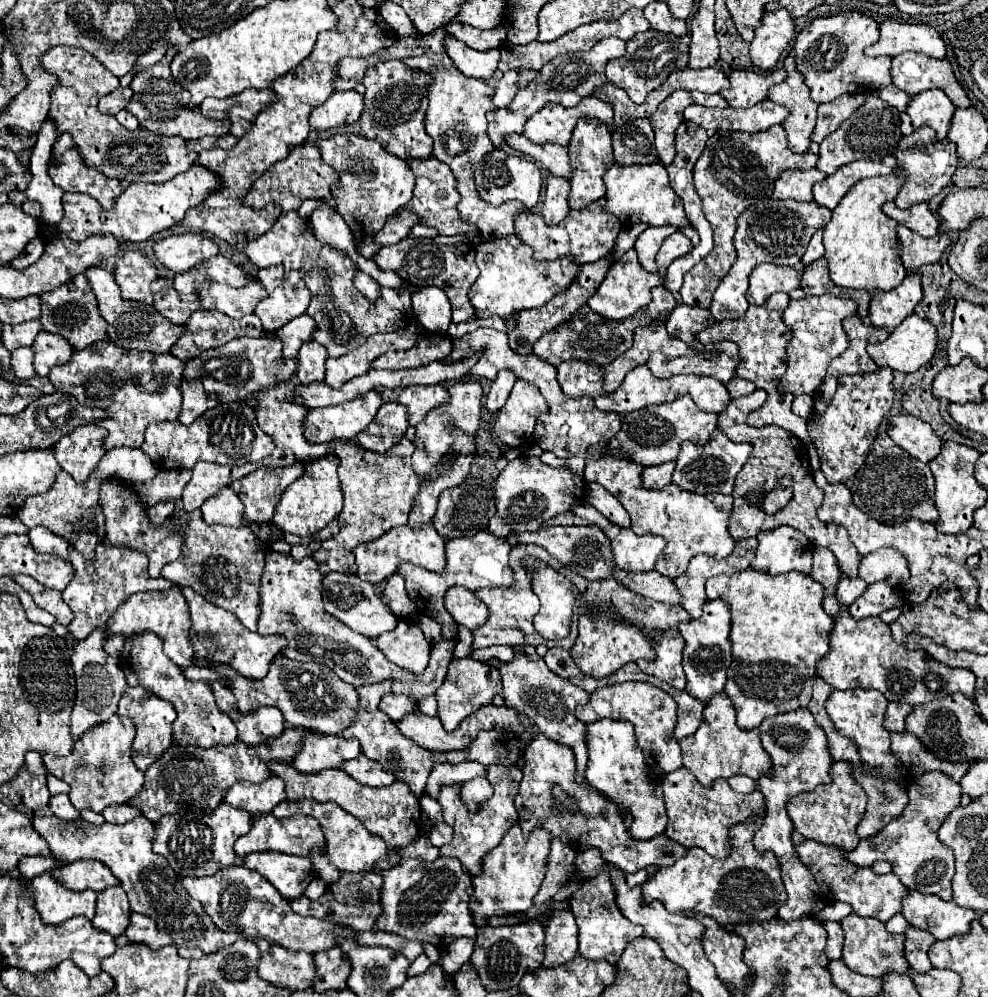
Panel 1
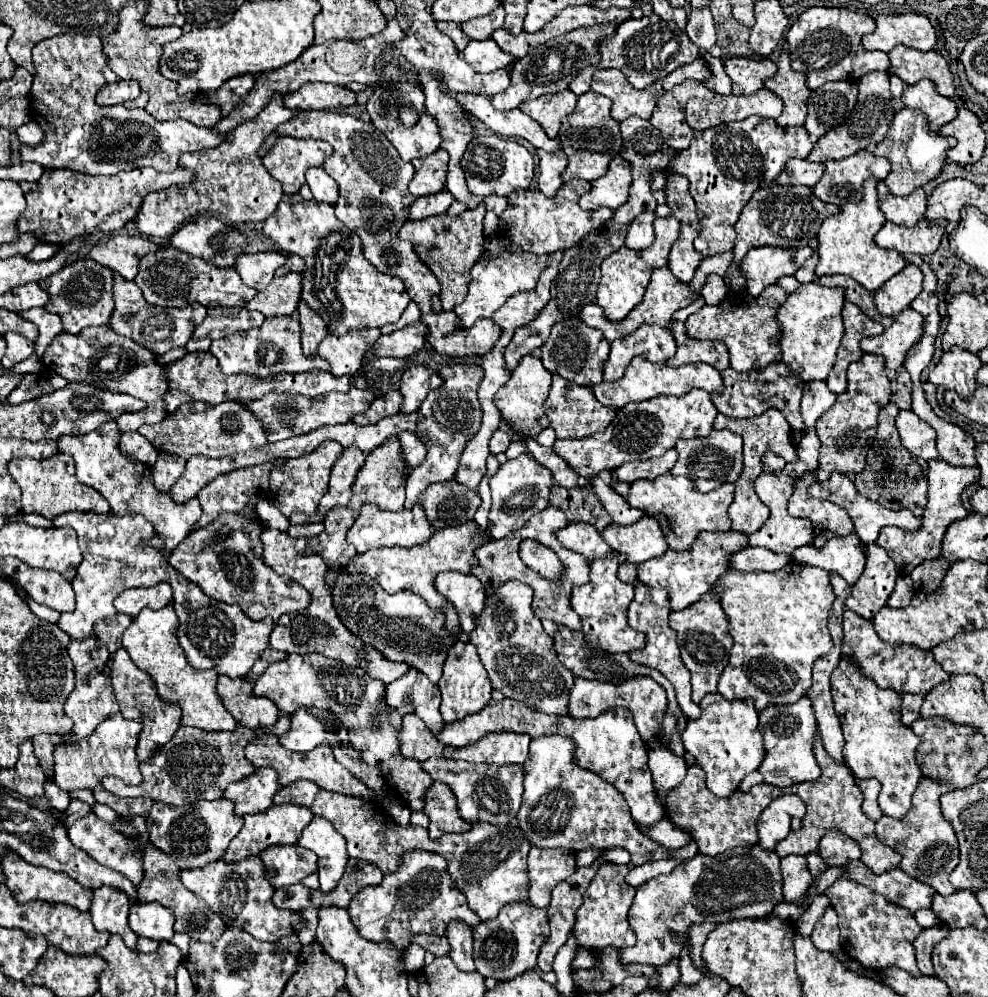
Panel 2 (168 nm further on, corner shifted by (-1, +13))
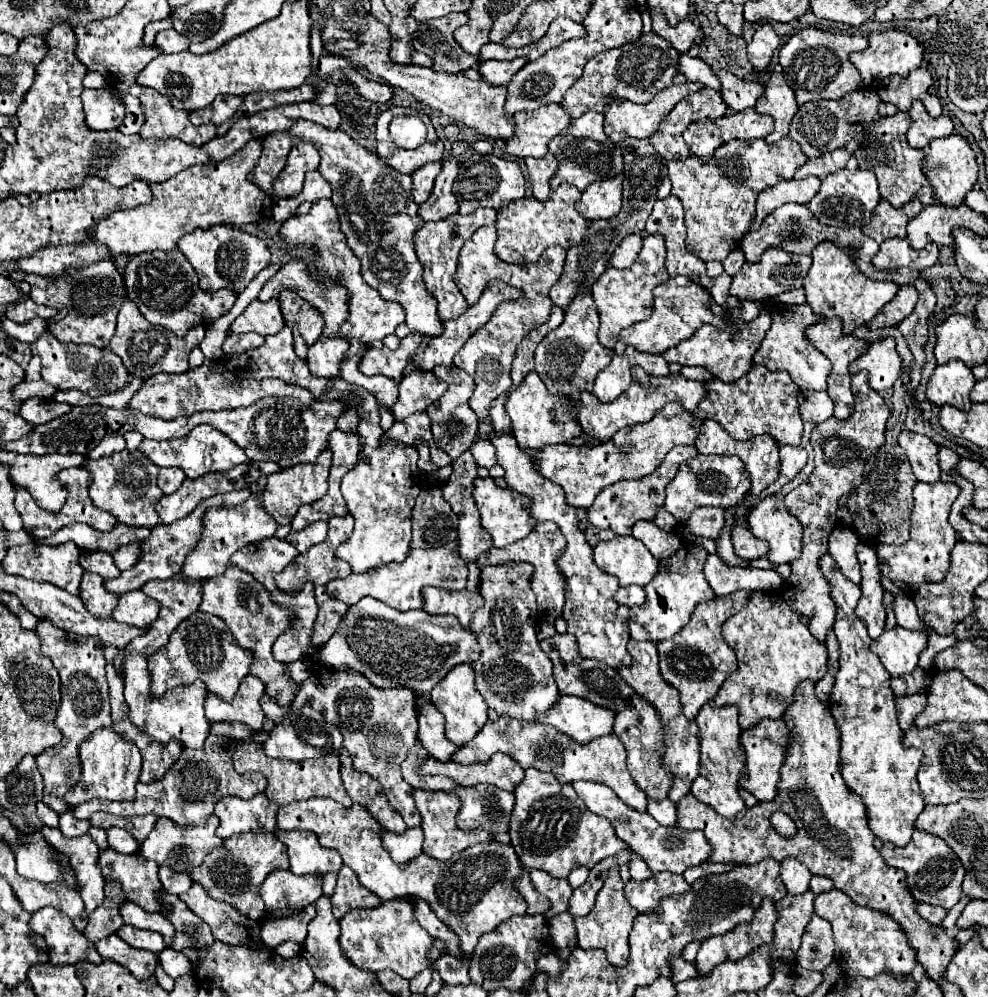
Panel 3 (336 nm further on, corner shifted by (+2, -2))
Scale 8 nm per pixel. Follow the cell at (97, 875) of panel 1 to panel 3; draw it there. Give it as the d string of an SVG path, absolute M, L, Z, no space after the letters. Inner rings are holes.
M114 849L100 851L98 857L102 875L116 879L128 901L144 907L144 911L160 911L156 891L162 887L158 881L158 865L144 859L140 853L122 855Z

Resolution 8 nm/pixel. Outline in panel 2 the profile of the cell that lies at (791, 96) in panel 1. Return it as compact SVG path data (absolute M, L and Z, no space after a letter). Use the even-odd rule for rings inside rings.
M783 50L777 60L777 74L765 80L765 88L775 92L783 100L783 112L775 120L779 126L803 126L807 116L809 90L805 88L805 76L793 72L789 52Z

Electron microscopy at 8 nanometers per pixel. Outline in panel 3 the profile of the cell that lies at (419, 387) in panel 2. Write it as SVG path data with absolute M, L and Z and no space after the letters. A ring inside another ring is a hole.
M412 371L402 377L398 387L400 387L400 397L392 413L396 421L404 421L408 415L426 411L426 407L438 401L444 395L448 383L434 377L432 373Z

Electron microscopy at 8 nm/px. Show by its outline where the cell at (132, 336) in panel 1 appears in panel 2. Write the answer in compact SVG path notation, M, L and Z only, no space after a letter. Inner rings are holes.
M115 274L115 284L113 284L113 300L115 300L115 312L111 316L111 328L119 336L127 336L139 346L155 352L155 354L165 354L171 348L185 346L195 328L203 322L207 308L201 304L191 304L189 308L161 308L161 306L149 306L143 300L143 294L139 288L133 284L133 280L125 280L123 276Z

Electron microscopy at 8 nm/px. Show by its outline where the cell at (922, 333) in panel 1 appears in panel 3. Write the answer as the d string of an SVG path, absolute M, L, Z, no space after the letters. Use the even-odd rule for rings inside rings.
M884 337L880 341L874 341L870 349L850 365L850 373L858 373L866 369L870 375L868 377L870 387L876 391L884 391L896 383L896 379L900 377L900 367L902 367L902 359L896 351L894 339Z

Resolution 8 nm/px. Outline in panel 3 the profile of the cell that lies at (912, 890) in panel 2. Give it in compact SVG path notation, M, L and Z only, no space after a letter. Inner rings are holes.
M918 903L916 911L920 911L920 917L922 917L924 921L932 923L932 925L938 925L938 923L944 919L944 915L946 915L946 911L944 911L942 907L928 905L928 903Z

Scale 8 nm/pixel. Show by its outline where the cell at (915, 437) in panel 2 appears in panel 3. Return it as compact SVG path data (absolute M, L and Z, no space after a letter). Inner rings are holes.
M902 431L898 443L906 451L906 457L918 481L936 483L940 479L940 467L936 457L938 445L930 437L912 431Z

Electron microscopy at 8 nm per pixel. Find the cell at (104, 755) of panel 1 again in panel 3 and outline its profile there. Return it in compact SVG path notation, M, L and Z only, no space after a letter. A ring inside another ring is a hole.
M100 729L94 731L86 743L80 745L80 767L82 767L82 777L68 795L64 795L64 801L70 807L80 805L82 801L88 799L112 799L112 801L132 801L136 797L136 781L140 775L142 767L142 757L140 751L134 743L122 739L116 735L114 729Z

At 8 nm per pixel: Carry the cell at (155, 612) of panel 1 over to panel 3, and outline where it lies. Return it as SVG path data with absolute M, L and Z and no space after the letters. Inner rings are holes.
M128 591L128 595L120 595L112 617L132 627L148 627L152 621L158 619L158 613L160 603L156 603L142 591Z

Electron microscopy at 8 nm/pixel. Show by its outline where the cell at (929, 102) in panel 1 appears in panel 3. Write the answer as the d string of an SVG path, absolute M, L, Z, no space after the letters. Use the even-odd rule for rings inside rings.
M914 101L910 107L910 129L906 139L912 147L926 149L928 143L936 137L950 137L954 133L954 123L950 117L930 117L926 107L920 101Z

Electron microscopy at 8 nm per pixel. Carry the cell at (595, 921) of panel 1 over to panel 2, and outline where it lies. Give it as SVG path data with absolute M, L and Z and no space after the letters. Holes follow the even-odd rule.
M603 864L603 868L599 868L599 872L595 874L595 878L591 880L587 892L585 892L585 902L577 912L577 920L575 920L575 936L579 940L579 946L585 948L595 948L601 950L605 946L613 946L613 948L629 948L631 944L635 944L635 936L631 932L629 926L629 908L633 904L635 898L635 888L631 888L625 882L629 868L627 866L619 866L619 864Z

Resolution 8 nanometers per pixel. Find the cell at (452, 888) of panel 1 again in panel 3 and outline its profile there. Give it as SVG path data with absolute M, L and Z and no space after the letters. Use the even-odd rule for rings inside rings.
M392 899L382 901L374 909L356 909L350 911L340 919L340 947L344 955L360 969L368 971L382 971L392 969L400 977L412 979L416 973L428 969L428 951L432 949L432 943L436 941L428 931L416 923L412 915L412 899Z

